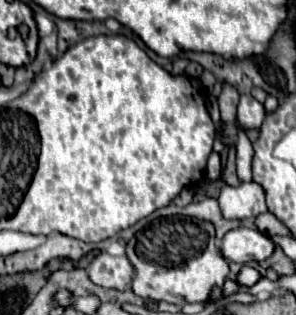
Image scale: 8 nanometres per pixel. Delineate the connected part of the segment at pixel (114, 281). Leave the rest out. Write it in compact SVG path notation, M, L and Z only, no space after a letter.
M108 252L94 256L88 266L88 278L102 288L124 290L126 286L130 286L132 274L134 268L126 256L110 256Z

